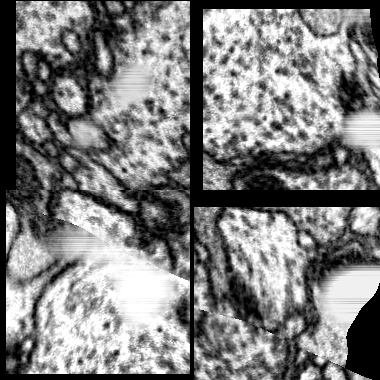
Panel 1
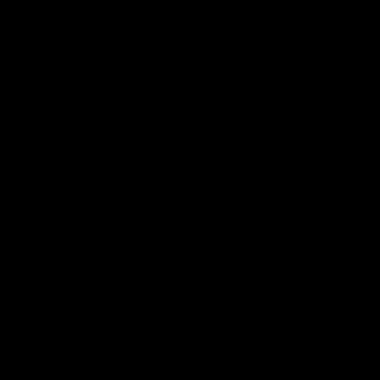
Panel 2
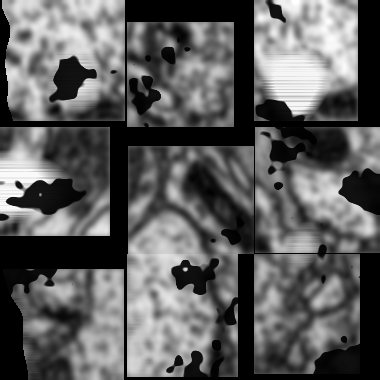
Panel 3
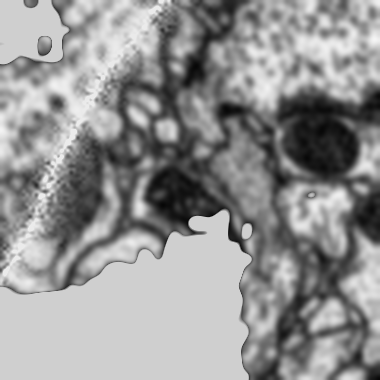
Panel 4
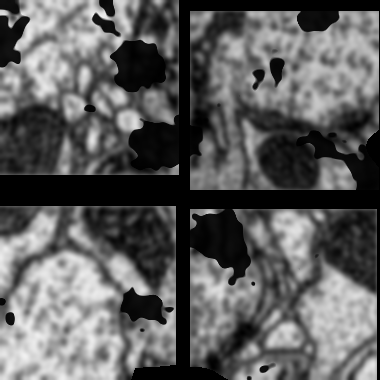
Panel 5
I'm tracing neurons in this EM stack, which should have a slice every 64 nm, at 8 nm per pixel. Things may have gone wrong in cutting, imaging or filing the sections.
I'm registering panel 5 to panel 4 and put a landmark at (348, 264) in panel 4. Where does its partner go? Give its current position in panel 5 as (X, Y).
(315, 290)

